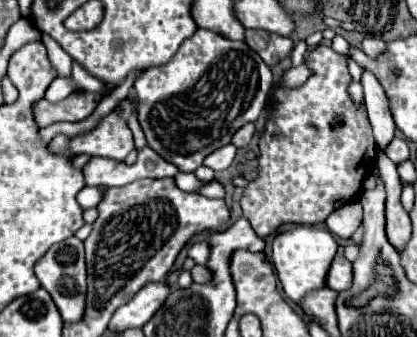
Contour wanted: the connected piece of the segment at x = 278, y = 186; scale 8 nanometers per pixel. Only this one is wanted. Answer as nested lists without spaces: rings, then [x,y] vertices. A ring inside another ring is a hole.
[[[318,45],[310,51],[308,65],[314,75],[300,87],[288,89],[276,83],[272,87],[274,107],[266,119],[266,127],[258,141],[258,177],[250,181],[240,199],[244,217],[250,221],[258,237],[272,235],[284,223],[316,225],[326,221],[326,217],[348,201],[356,201],[362,193],[362,181],[372,173],[376,165],[376,143],[372,137],[372,127],[366,109],[356,109],[348,95],[348,83],[352,81],[348,73],[346,59],[326,45]]]

